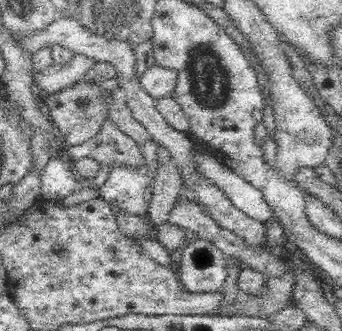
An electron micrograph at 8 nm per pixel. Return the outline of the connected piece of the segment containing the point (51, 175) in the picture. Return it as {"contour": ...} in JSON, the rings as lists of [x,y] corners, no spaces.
{"contour":[[[64,157],[52,158],[40,173],[42,181],[40,199],[59,202],[75,191],[86,188],[94,188],[94,190],[100,188],[107,181],[108,174],[113,169],[113,167],[108,167],[103,163],[100,166],[102,169],[90,181],[79,178],[73,169],[73,165]]]}

